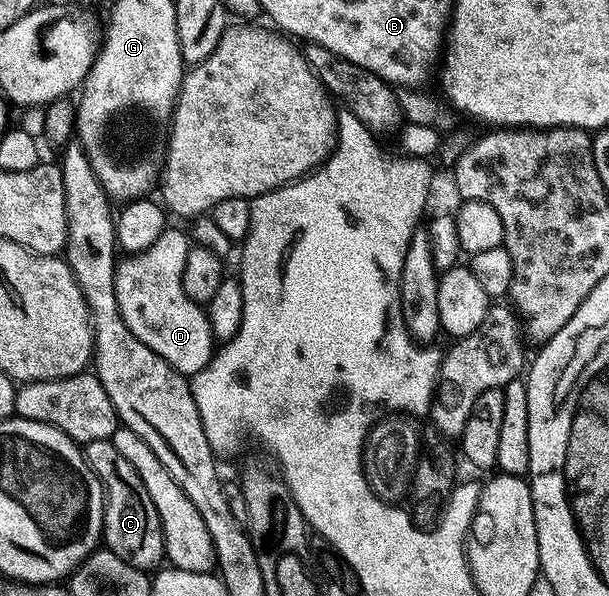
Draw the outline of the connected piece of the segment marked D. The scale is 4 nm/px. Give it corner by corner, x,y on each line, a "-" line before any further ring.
167,228
162,235
147,250
141,250
124,258
114,271
114,287
116,288
116,300
120,304
120,312
124,324
138,337
156,356
160,356
174,370
181,374
193,376
203,370
210,359
216,353
216,339
210,330
210,322
206,318
206,311
199,303
194,302
184,292
182,277
184,276
184,260
188,256
192,242
178,230

